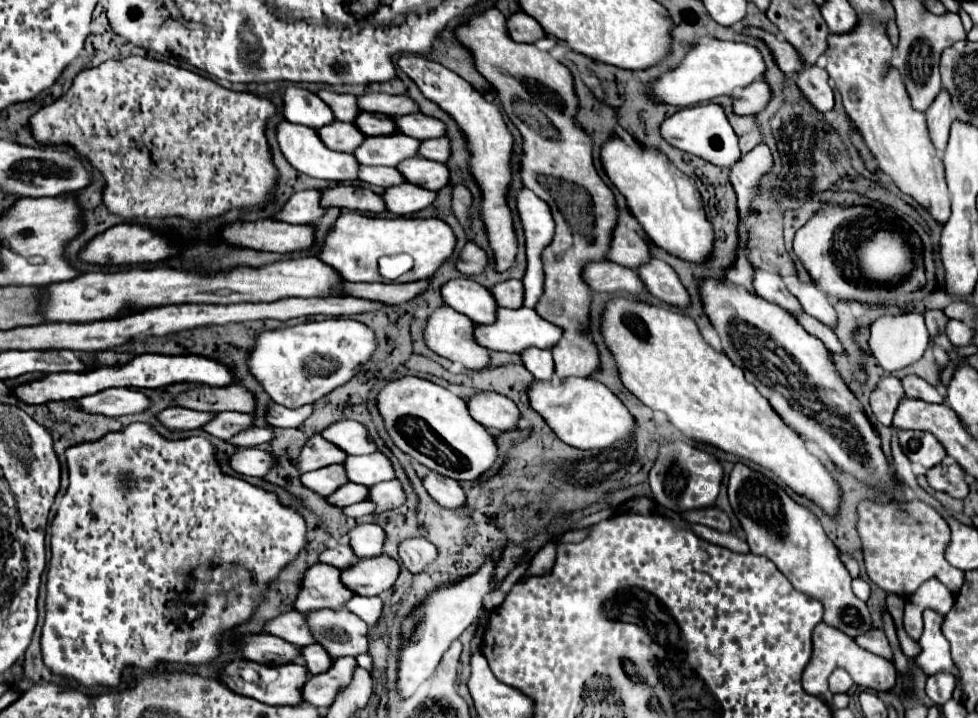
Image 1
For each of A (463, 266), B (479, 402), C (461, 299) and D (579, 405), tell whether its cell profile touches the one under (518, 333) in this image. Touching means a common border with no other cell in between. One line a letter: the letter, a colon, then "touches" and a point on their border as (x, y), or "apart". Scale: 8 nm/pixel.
A: apart
B: apart
C: touches (492, 322)
D: apart

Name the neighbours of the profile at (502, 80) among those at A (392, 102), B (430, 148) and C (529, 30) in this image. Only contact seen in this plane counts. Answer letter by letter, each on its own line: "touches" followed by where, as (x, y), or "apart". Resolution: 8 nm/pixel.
A: apart
B: apart
C: touches (512, 38)

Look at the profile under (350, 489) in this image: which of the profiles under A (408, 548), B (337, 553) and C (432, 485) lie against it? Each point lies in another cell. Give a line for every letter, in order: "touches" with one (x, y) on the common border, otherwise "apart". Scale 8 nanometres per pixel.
A: apart
B: apart
C: apart

